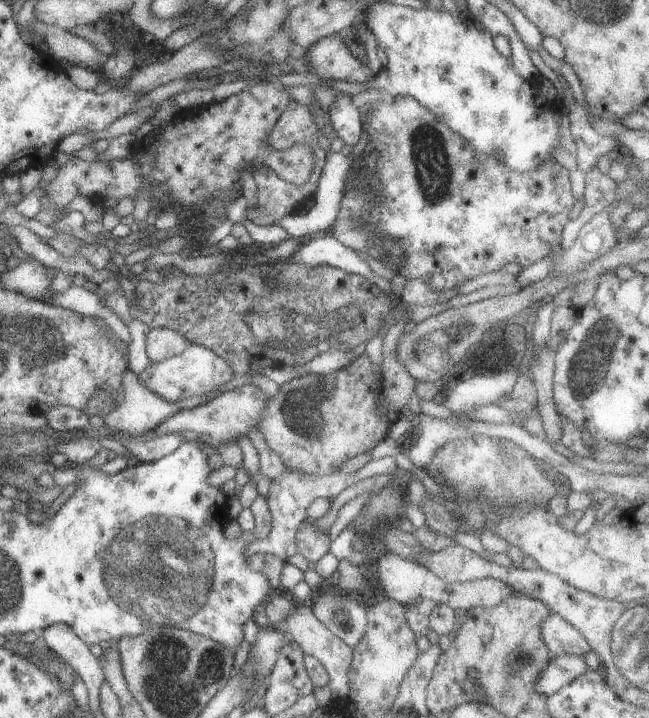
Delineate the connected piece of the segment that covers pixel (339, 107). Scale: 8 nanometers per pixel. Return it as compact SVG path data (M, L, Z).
M341 93L329 106L331 126L345 146L354 146L359 138L362 126L358 109L351 103L351 96Z

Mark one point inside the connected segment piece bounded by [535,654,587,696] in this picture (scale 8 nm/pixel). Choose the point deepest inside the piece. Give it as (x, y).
(560, 670)

